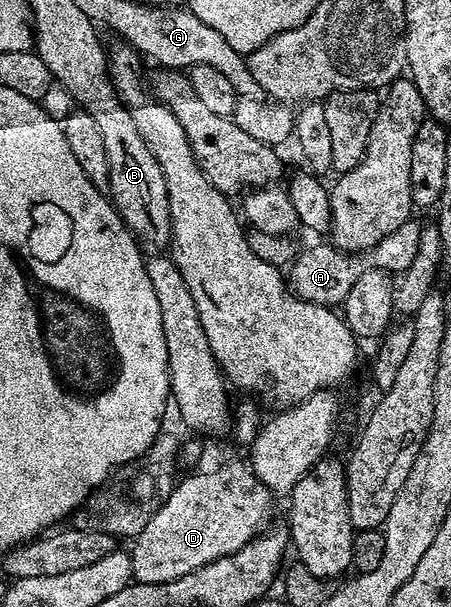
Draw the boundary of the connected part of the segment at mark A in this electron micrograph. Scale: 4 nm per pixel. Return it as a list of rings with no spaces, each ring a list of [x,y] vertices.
[[[410,221],[399,225],[395,233],[383,237],[379,245],[375,245],[369,251],[346,253],[328,242],[317,243],[310,251],[302,250],[293,260],[287,271],[287,283],[293,294],[303,301],[323,305],[324,307],[336,308],[344,304],[347,293],[351,293],[351,285],[363,277],[368,271],[387,271],[390,273],[404,273],[415,261],[415,253],[419,245],[422,224]]]

